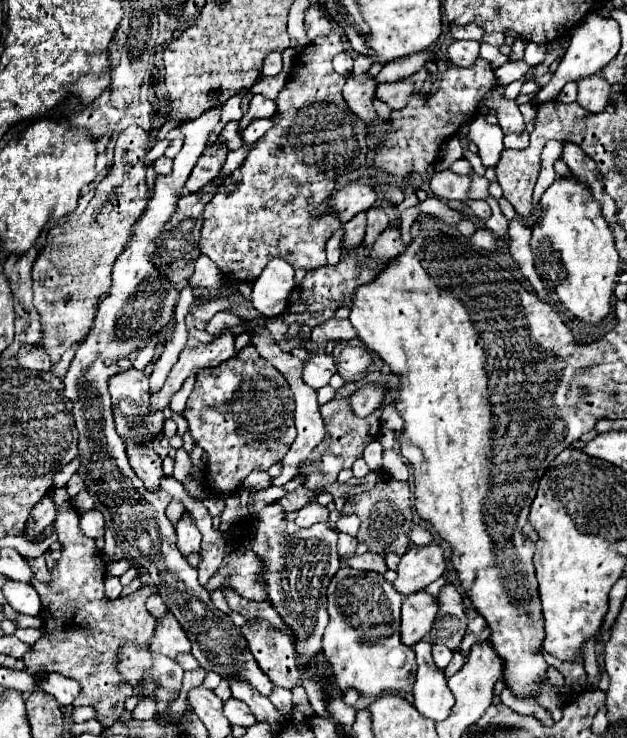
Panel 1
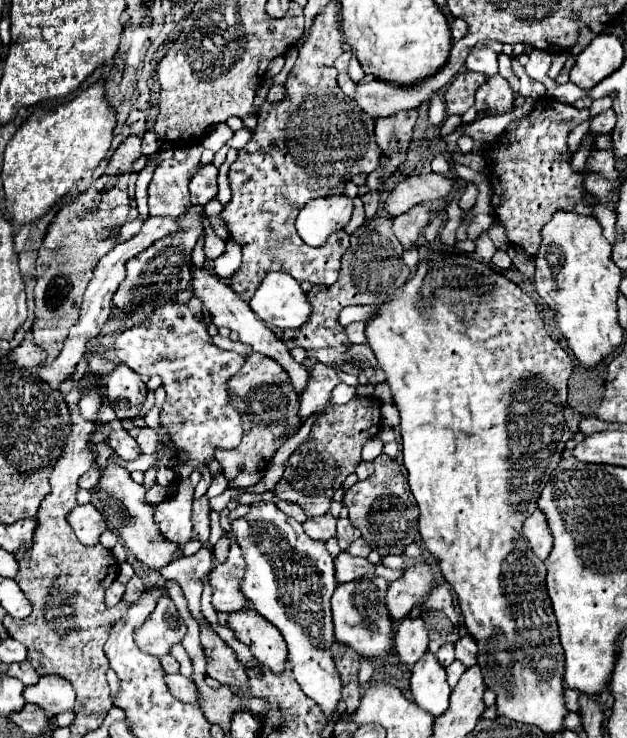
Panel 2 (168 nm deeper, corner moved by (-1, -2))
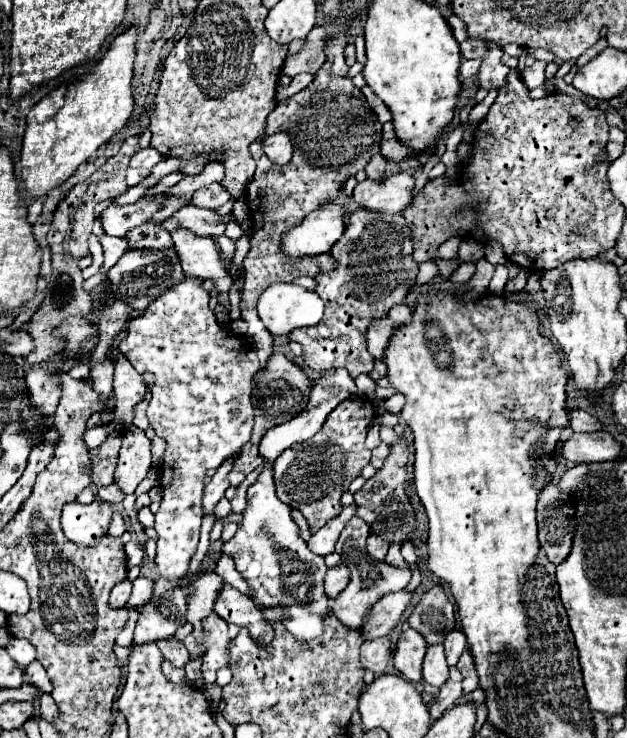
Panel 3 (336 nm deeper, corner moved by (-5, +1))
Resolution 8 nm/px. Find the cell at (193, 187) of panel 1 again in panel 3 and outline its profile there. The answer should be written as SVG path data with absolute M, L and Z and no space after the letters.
M210 184L210 188L206 190L198 190L194 196L192 196L192 204L194 206L200 206L200 208L220 208L226 200L230 198L228 190L224 190L220 184Z

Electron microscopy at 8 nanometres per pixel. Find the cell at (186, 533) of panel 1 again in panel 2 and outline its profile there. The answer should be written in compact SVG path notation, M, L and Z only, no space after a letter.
M200 497L194 501L194 509L192 509L192 541L200 541L206 543L208 535L210 535L210 507L208 507L208 497Z

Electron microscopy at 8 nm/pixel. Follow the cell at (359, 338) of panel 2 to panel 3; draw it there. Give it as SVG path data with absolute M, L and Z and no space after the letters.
M380 318L376 322L370 324L368 332L366 332L366 342L368 342L368 350L376 360L384 358L386 346L390 342L390 338L394 336L396 328L400 328L398 322L394 322L392 318Z

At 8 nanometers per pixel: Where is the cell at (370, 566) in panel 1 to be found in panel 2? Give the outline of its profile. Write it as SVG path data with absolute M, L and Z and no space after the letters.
M342 551L336 557L336 563L334 565L336 565L336 581L338 583L346 583L346 581L352 581L352 579L362 577L366 573L374 573L374 569L376 569L376 565L370 563L368 559L352 557L346 551Z

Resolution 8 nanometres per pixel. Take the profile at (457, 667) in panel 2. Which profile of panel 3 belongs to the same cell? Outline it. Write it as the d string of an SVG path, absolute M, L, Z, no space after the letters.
M452 666L452 668L450 668L450 678L448 678L448 682L444 682L444 686L440 688L438 700L436 700L434 706L430 708L430 718L432 718L432 722L436 722L436 720L440 718L440 714L444 714L444 710L452 708L460 696L462 696L462 674L458 672L456 666Z

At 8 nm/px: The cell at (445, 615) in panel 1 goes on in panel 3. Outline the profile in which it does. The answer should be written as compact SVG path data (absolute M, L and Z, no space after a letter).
M432 586L412 610L408 624L424 636L428 644L442 644L446 634L454 630L454 604L442 586Z

